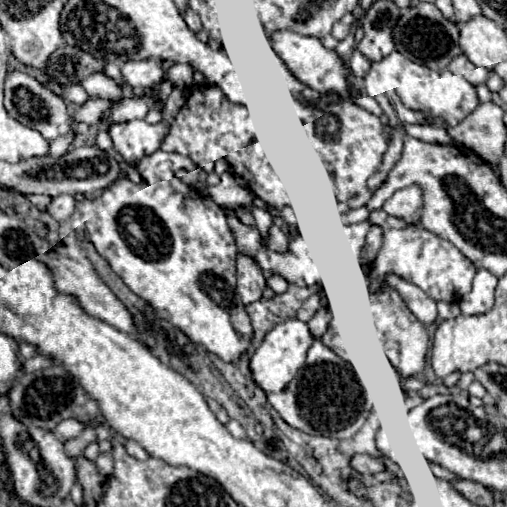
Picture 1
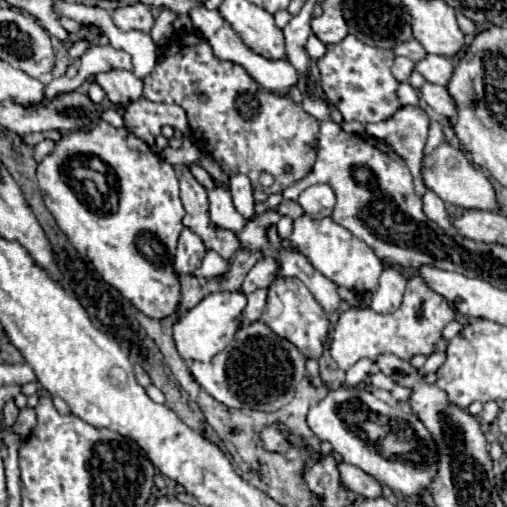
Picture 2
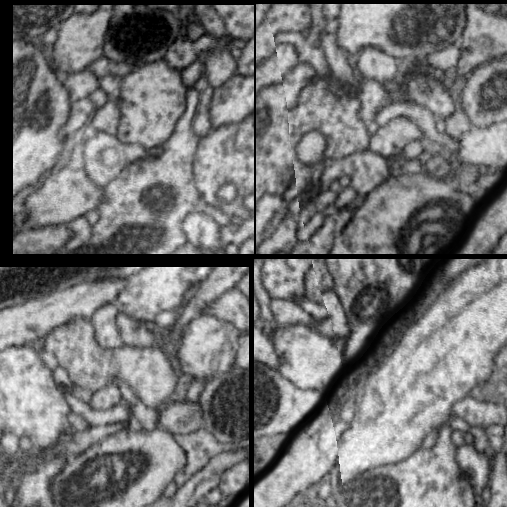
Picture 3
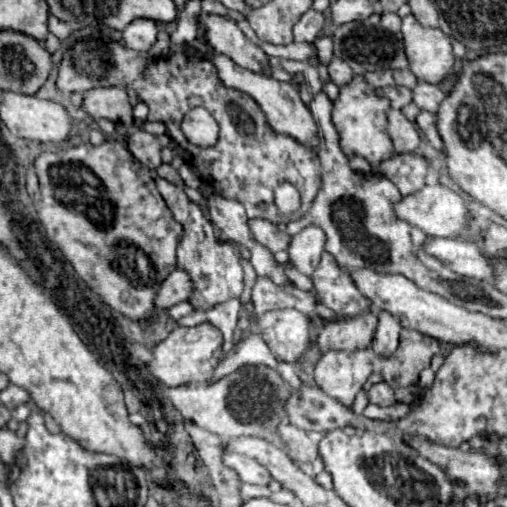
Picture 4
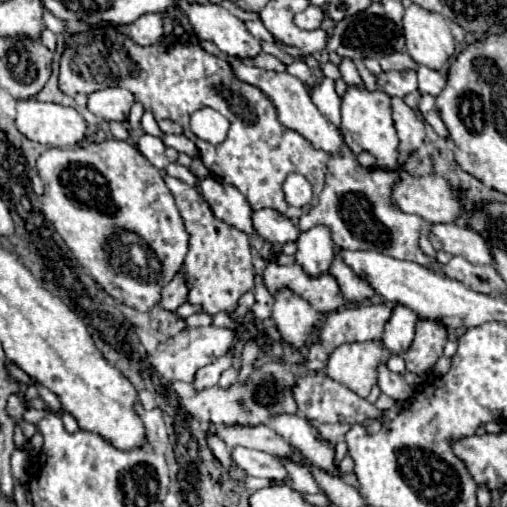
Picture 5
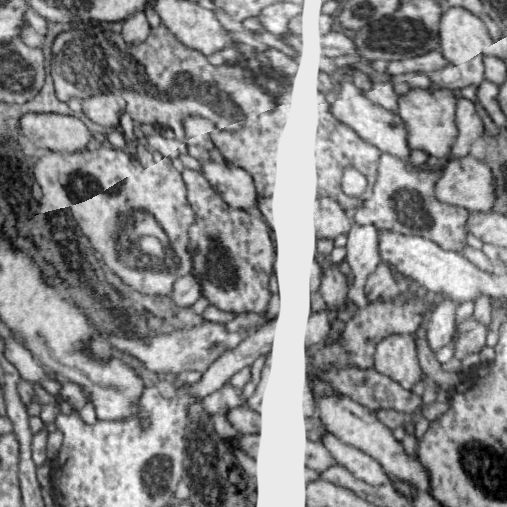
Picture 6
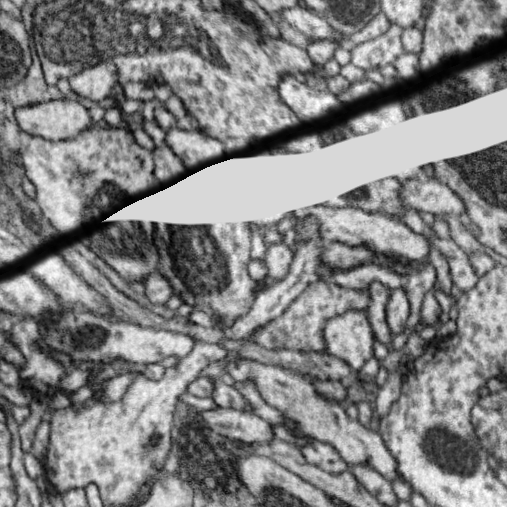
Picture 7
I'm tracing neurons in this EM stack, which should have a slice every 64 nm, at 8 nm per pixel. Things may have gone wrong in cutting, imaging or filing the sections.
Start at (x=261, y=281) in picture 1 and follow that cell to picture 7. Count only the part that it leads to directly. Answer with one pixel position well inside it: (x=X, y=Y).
(x=159, y=292)

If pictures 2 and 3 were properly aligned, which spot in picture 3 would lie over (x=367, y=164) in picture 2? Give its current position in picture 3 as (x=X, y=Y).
(x=145, y=186)

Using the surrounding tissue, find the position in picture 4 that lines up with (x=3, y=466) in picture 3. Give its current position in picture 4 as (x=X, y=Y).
(x=488, y=469)

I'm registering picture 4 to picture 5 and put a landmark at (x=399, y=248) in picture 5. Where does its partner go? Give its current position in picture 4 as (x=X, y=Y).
(x=388, y=257)

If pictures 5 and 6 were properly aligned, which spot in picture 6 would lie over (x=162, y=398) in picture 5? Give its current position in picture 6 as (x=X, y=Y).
(x=179, y=390)

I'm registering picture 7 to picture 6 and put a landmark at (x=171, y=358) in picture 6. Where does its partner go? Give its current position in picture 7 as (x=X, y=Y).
(x=155, y=349)

